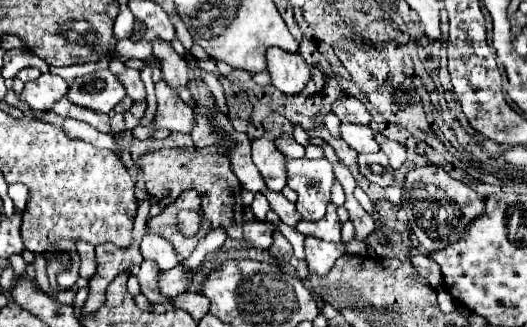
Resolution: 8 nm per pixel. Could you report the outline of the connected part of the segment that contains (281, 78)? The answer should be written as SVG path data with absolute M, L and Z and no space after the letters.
M268 48L266 62L266 70L272 76L272 86L276 86L284 94L300 94L310 80L306 60L298 52L288 54L280 48Z

